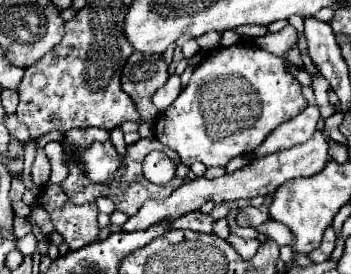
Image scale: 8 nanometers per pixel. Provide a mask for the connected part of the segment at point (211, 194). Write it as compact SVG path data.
M316 131L312 135L312 139L308 139L306 143L300 143L292 149L286 151L278 151L266 157L258 157L254 161L250 161L246 167L218 177L218 179L206 179L206 177L196 177L194 181L184 183L182 187L176 189L176 193L172 193L168 199L162 201L146 201L140 211L132 217L128 217L128 221L122 225L122 231L132 233L132 231L146 231L152 225L158 225L162 221L174 221L180 215L198 211L204 203L212 201L212 203L222 203L222 201L238 201L238 199L252 199L256 195L272 195L280 185L284 185L288 179L296 179L296 177L310 177L322 171L322 167L328 163L328 143L324 139L324 135L320 131Z

